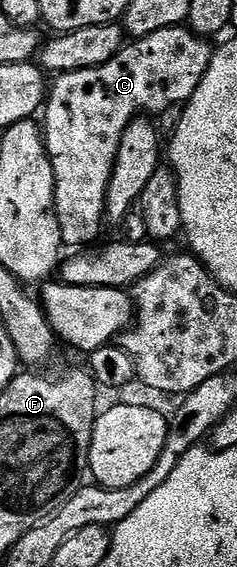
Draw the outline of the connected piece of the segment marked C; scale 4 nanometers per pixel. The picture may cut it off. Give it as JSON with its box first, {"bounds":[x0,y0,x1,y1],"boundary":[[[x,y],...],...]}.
{"bounds":[40,25,212,249],"boundary":[[[186,25],[160,29],[123,46],[118,55],[104,65],[67,71],[49,84],[40,126],[46,141],[46,155],[54,170],[54,212],[60,225],[62,242],[67,248],[86,249],[99,242],[98,234],[106,219],[106,190],[124,129],[128,129],[139,113],[166,111],[173,103],[185,105],[189,101],[190,94],[200,85],[210,64],[212,47],[206,43],[209,42],[195,35]]]}

